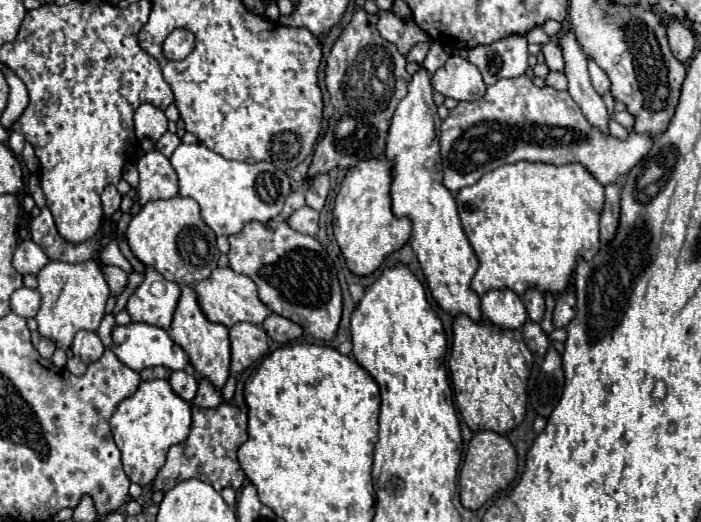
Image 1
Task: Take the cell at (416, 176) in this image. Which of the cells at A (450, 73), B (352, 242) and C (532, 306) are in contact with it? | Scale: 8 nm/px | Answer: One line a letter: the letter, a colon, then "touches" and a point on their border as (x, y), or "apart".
A: touches (431, 83)
B: touches (390, 199)
C: apart

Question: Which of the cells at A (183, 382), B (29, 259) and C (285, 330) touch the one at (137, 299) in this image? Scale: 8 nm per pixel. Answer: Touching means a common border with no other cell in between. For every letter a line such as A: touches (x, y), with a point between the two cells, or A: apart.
A: apart
B: apart
C: apart

